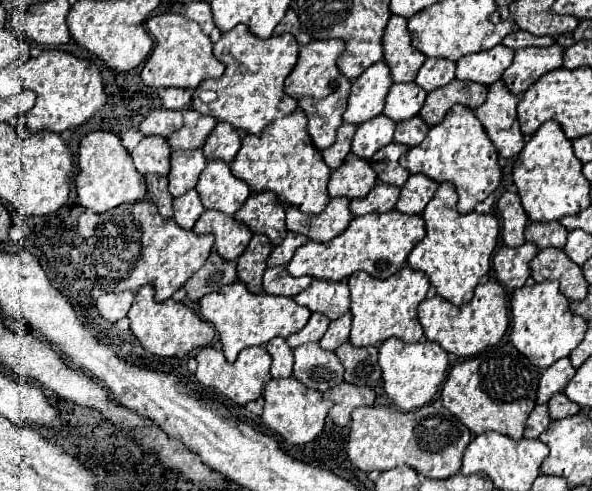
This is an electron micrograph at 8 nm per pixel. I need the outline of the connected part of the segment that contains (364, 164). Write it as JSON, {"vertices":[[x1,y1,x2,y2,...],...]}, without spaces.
{"vertices":[[350,153,344,163,332,171,328,193,330,197,364,197,376,185,376,179,378,177,366,159,358,159,354,153]]}

